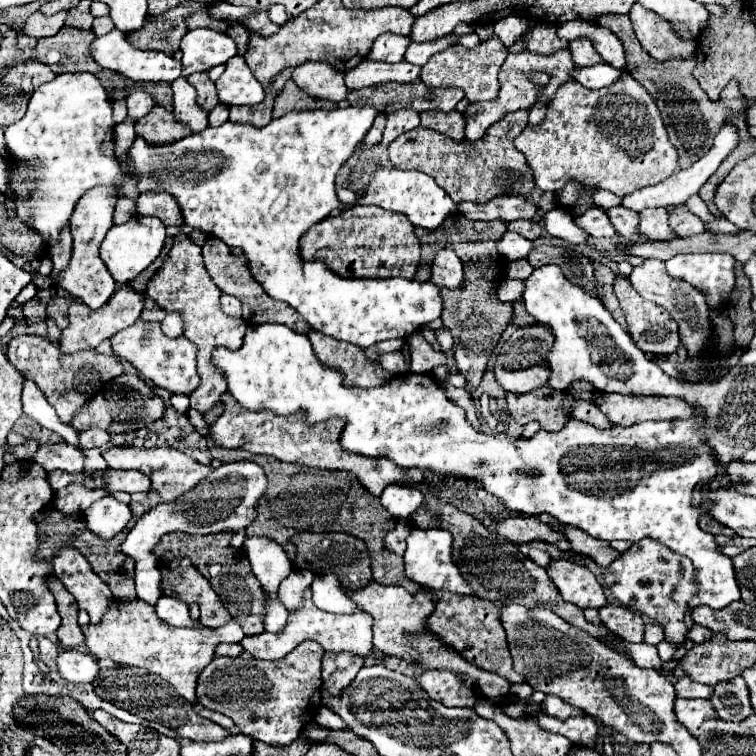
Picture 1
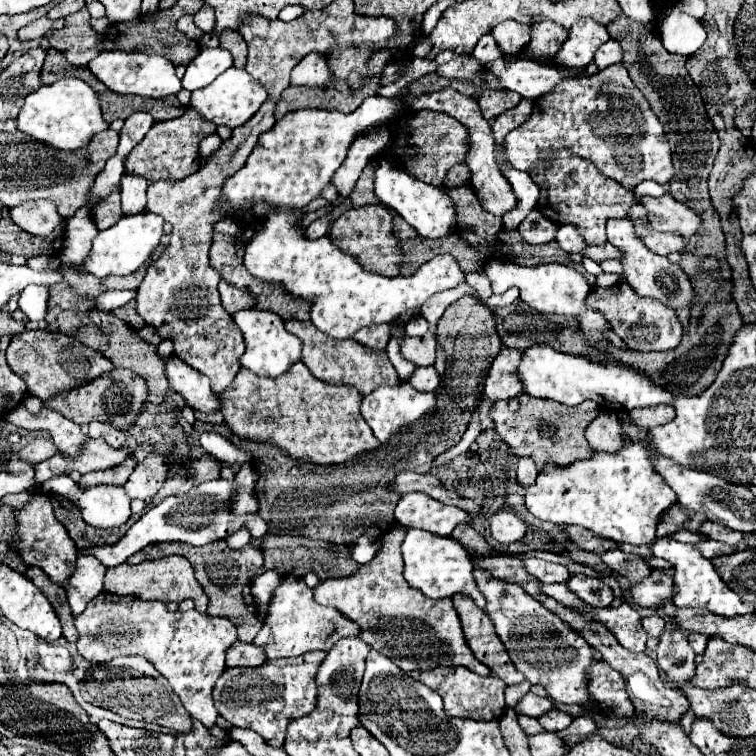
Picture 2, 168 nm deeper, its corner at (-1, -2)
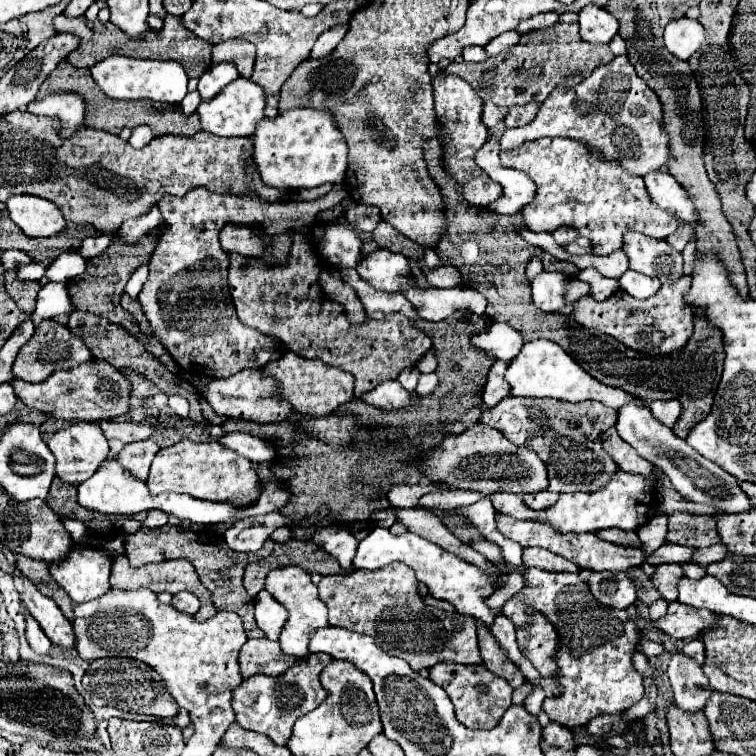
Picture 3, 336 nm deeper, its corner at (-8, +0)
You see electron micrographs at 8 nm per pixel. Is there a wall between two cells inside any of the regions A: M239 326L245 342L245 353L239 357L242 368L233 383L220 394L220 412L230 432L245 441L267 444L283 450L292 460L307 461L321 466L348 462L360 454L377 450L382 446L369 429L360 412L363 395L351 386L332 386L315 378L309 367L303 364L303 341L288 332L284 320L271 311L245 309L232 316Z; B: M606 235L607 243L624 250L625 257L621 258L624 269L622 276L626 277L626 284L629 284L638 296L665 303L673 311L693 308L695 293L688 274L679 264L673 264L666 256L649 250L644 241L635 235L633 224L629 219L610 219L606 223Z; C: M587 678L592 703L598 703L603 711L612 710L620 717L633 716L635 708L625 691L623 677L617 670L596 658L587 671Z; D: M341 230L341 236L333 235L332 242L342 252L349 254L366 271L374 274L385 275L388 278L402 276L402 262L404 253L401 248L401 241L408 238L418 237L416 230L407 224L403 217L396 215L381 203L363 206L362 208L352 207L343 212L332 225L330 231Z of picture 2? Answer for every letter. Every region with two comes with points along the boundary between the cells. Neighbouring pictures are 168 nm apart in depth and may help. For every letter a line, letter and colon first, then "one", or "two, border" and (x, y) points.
A: two, border (301, 361), (297, 361), (285, 373), (274, 377), (260, 376), (245, 367), (242, 368)
B: one
C: one
D: two, border (395, 214), (393, 216), (392, 231), (401, 240)

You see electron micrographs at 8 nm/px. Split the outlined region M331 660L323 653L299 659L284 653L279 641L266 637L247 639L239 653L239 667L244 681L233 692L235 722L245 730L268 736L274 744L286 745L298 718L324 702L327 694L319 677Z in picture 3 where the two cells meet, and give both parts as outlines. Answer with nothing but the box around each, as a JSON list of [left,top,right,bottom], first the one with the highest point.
[[239,638,299,679],[232,653,331,745]]

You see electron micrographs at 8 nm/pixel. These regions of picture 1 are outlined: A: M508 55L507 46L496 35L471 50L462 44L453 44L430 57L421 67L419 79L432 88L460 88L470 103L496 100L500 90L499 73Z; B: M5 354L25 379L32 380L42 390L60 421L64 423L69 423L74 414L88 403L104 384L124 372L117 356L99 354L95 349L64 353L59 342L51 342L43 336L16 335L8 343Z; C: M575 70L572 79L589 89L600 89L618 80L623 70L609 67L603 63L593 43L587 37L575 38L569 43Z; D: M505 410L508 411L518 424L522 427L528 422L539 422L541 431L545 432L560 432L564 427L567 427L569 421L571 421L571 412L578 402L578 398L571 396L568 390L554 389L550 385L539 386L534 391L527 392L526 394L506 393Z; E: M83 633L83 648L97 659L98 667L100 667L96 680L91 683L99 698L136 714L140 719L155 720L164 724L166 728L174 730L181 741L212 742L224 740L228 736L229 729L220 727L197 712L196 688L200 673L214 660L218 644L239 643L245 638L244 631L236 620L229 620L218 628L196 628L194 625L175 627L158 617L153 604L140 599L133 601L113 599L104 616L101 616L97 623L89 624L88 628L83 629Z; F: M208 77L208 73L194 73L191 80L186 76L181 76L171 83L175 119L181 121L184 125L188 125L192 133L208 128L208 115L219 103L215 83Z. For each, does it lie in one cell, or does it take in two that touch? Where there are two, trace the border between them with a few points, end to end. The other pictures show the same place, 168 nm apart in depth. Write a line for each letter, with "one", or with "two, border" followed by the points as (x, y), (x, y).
A: one
B: one
C: two, border (602, 63), (598, 62), (575, 67)
D: one
E: two, border (97, 660), (111, 658), (123, 664), (144, 667), (165, 679), (180, 695), (195, 706)
F: two, border (190, 80), (189, 82), (195, 90), (195, 103), (207, 115)

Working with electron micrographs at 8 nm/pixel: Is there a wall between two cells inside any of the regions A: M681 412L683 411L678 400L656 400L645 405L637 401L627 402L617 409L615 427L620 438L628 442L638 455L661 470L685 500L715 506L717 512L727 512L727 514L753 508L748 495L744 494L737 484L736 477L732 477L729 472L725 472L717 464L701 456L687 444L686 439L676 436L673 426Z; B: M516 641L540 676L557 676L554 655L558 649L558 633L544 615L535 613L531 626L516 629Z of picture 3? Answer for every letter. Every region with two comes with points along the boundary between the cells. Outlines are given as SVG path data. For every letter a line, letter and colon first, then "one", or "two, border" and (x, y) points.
A: two, border (647, 404), (651, 414), (656, 419), (672, 428)
B: one

